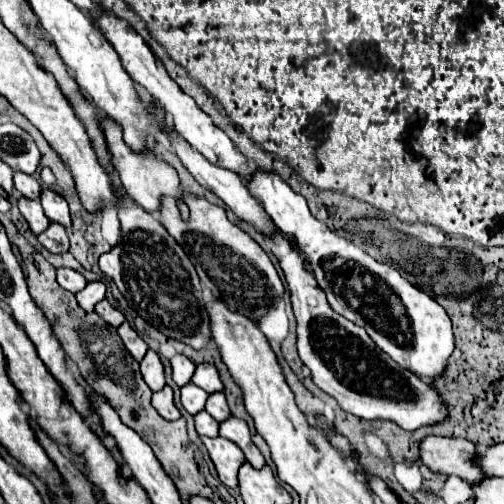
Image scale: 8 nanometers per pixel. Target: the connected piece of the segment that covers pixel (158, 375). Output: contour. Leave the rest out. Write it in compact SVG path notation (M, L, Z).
M148 350L146 356L142 358L140 362L140 372L142 372L142 378L144 382L148 384L148 388L152 392L158 392L164 388L164 368L162 368L162 362L160 362L160 356L154 352L154 350Z

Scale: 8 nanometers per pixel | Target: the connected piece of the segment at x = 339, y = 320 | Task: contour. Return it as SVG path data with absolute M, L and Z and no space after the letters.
M276 238L272 252L280 260L288 288L292 290L300 360L310 368L312 380L320 390L334 396L340 408L350 414L366 420L390 420L404 430L438 424L448 418L446 402L434 386L408 370L400 370L394 360L388 360L388 356L372 344L372 338L364 332L364 328L352 324L330 308L324 292L316 284L316 278L304 268L302 256L296 250Z

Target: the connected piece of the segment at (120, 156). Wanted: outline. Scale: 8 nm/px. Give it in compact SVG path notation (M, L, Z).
M104 114L102 116L102 128L104 128L104 134L106 134L106 140L108 140L108 150L112 152L112 164L120 176L120 182L124 184L124 190L128 192L130 198L134 198L144 210L148 210L150 214L158 214L160 212L160 200L164 196L172 196L178 204L178 210L180 210L180 216L182 220L188 218L188 206L184 204L182 200L182 190L180 190L180 180L178 180L178 174L174 172L172 166L164 164L162 160L158 160L156 156L152 154L146 154L146 156L140 156L140 154L134 154L122 140L122 132L120 132L120 126L114 124L112 120L108 120Z

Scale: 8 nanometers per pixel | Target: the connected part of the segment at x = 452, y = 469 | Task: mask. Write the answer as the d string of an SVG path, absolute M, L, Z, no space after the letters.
M426 436L420 442L420 460L436 474L454 474L476 484L484 474L470 464L470 458L476 456L476 446L466 438L440 438Z

